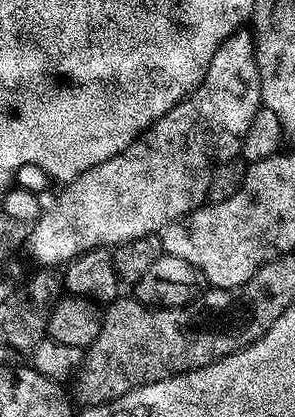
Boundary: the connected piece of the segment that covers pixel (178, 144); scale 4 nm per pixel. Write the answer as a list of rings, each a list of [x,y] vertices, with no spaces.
[[[242,27],[235,30],[215,51],[215,55],[207,67],[207,75],[192,93],[188,93],[179,104],[171,107],[171,111],[167,111],[167,115],[160,117],[150,129],[146,129],[141,136],[135,138],[123,151],[119,151],[119,155],[107,159],[107,163],[99,163],[99,167],[91,167],[91,171],[83,171],[83,175],[79,175],[75,180],[68,182],[62,188],[65,190],[58,195],[57,202],[50,209],[48,206],[42,212],[41,218],[33,222],[31,226],[33,243],[36,243],[40,253],[45,257],[46,263],[49,264],[46,266],[57,267],[53,265],[58,265],[58,267],[61,267],[92,249],[116,247],[128,241],[139,239],[143,235],[160,234],[161,230],[167,228],[172,221],[177,221],[180,217],[187,216],[193,209],[200,209],[202,205],[206,204],[209,196],[211,175],[222,161],[234,160],[240,154],[241,140],[247,135],[247,127],[251,127],[251,119],[261,108],[263,106],[261,104],[261,79],[259,77],[259,67],[257,66],[257,42],[253,33],[248,28]]]

